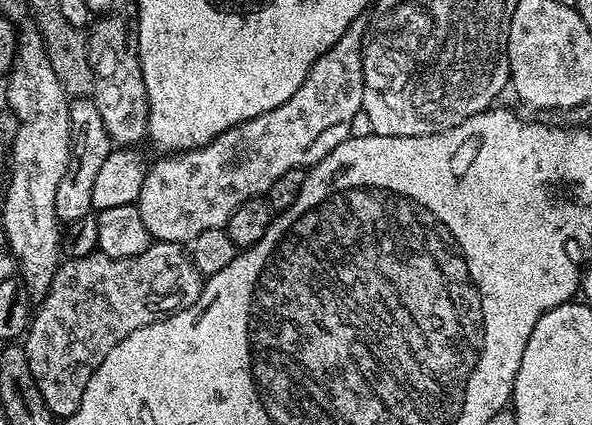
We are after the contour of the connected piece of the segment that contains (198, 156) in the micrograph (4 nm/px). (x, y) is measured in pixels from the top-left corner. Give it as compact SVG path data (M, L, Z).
M359 19L352 22L348 27L348 31L344 31L344 35L340 35L340 39L336 39L336 43L332 43L332 47L328 47L328 51L324 55L320 55L320 59L316 59L316 63L312 63L312 67L306 76L306 84L301 85L296 91L296 95L292 95L292 99L288 99L280 107L276 107L267 113L256 115L247 121L241 121L238 125L232 126L228 131L221 133L216 139L212 139L207 145L201 145L199 149L188 149L184 153L176 153L173 155L162 155L158 162L152 164L146 170L146 177L142 181L140 187L140 195L136 202L140 217L143 220L144 227L147 228L149 236L154 241L177 241L179 243L188 243L196 235L200 235L200 231L208 231L209 229L220 229L225 226L229 217L233 215L238 207L246 200L253 197L262 197L271 187L272 183L276 183L276 179L280 179L280 175L284 175L293 169L309 170L311 167L323 161L325 157L340 143L344 143L350 138L350 128L352 127L352 118L357 113L362 112L362 100L364 99L364 63L362 62L362 43L366 40L367 22Z

